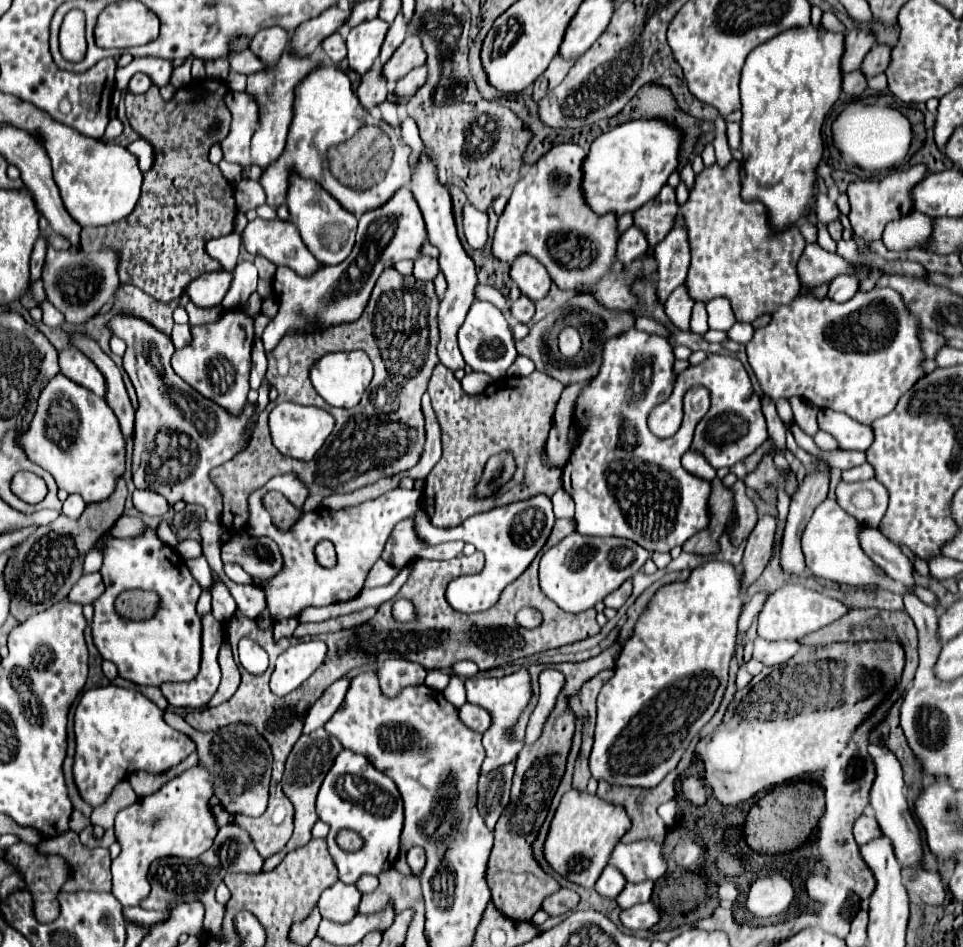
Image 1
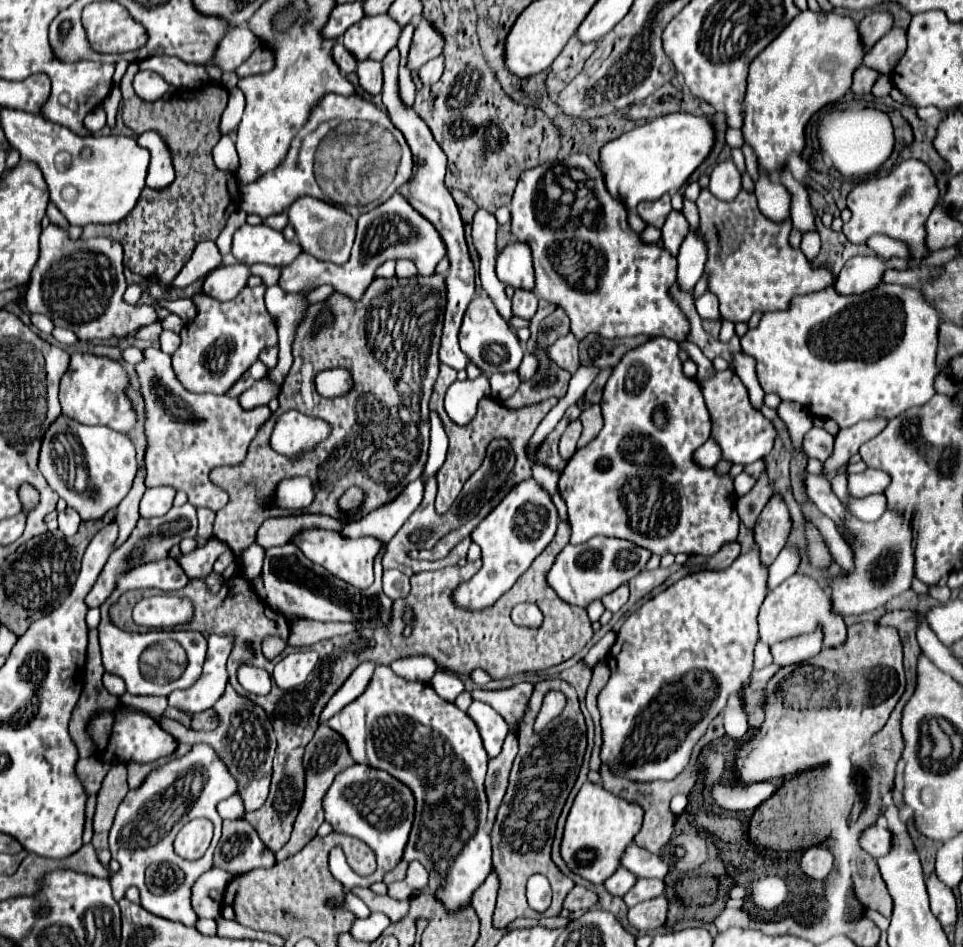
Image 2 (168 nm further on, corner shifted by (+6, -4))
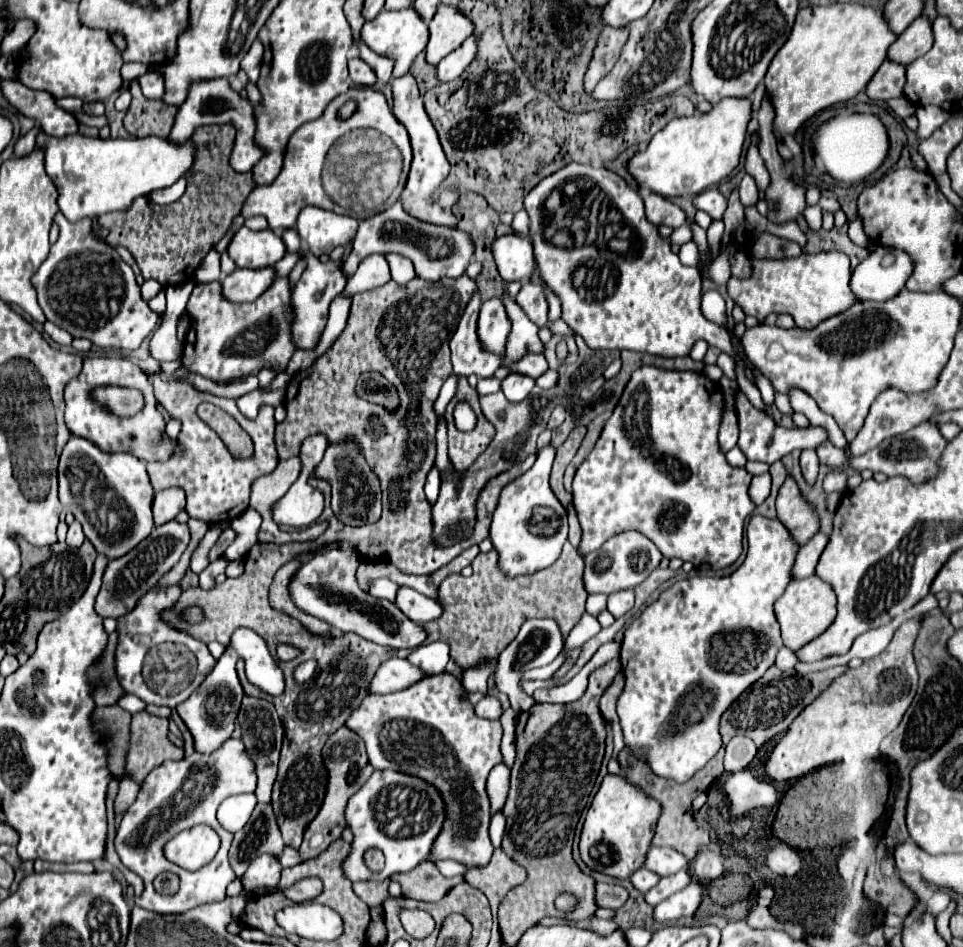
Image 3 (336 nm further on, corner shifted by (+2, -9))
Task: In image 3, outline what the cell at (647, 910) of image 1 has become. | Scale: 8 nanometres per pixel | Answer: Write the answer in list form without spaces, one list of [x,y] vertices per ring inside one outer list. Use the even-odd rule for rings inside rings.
[[[691,882],[681,892],[659,902],[653,908],[653,918],[655,922],[671,922],[671,920],[693,916],[697,906],[701,904],[701,898],[703,898],[703,886],[697,882]]]

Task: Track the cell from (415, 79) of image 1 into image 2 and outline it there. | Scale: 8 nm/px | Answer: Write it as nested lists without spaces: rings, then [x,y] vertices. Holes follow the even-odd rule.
[[[439,55],[439,57],[427,61],[427,63],[421,67],[419,77],[421,77],[421,81],[423,81],[425,85],[429,85],[429,83],[439,81],[439,77],[443,75],[443,69],[445,69],[445,59]]]

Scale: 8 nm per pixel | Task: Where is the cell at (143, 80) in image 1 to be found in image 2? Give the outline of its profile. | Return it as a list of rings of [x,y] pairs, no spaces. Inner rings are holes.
[[[139,71],[133,79],[133,87],[143,101],[157,101],[167,91],[171,91],[171,85],[153,71]]]

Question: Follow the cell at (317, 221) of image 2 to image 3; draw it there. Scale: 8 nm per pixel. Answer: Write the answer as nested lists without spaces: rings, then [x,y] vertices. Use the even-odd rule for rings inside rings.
[[[307,206],[297,218],[297,232],[315,256],[331,254],[337,246],[347,248],[357,234],[359,222],[317,206]]]

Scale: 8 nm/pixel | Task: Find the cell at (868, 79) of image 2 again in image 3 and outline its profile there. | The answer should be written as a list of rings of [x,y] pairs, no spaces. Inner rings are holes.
[[[885,60],[883,66],[879,66],[875,76],[867,84],[865,94],[871,100],[899,98],[899,96],[903,96],[903,86],[905,86],[905,66]]]

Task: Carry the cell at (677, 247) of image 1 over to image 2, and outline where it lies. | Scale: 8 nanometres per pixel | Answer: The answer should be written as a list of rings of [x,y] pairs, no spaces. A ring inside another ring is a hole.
[[[671,211],[667,217],[667,223],[663,225],[663,243],[665,249],[671,251],[671,255],[677,255],[679,245],[683,243],[683,237],[687,235],[687,219],[679,211]]]

